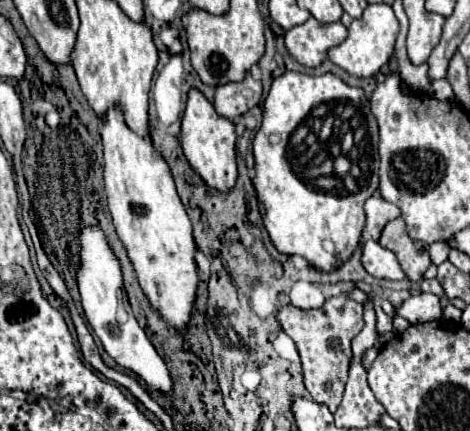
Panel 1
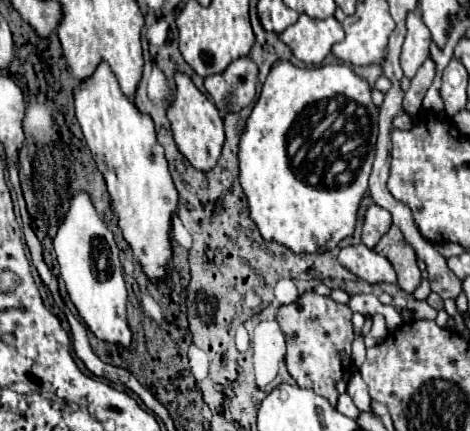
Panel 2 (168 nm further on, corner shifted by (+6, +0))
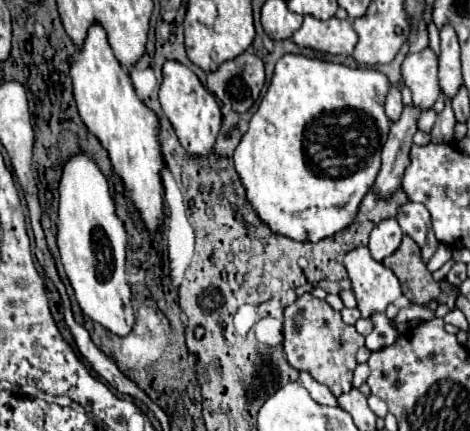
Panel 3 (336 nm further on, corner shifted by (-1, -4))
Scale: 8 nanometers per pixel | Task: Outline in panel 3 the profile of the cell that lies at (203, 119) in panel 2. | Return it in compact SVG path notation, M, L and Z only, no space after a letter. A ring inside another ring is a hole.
M176 60L164 62L162 76L164 80L160 86L160 104L180 144L194 156L206 156L212 150L216 136L220 132L220 124L222 124L222 114L220 114L220 106L216 98L202 86L198 76L188 66Z

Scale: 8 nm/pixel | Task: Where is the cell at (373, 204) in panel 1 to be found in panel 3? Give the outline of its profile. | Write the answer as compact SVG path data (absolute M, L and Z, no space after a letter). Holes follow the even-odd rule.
M394 218L382 220L370 234L368 248L372 252L372 258L376 262L382 262L386 256L394 254L402 242L402 236L404 236L404 232L400 230L400 226Z

